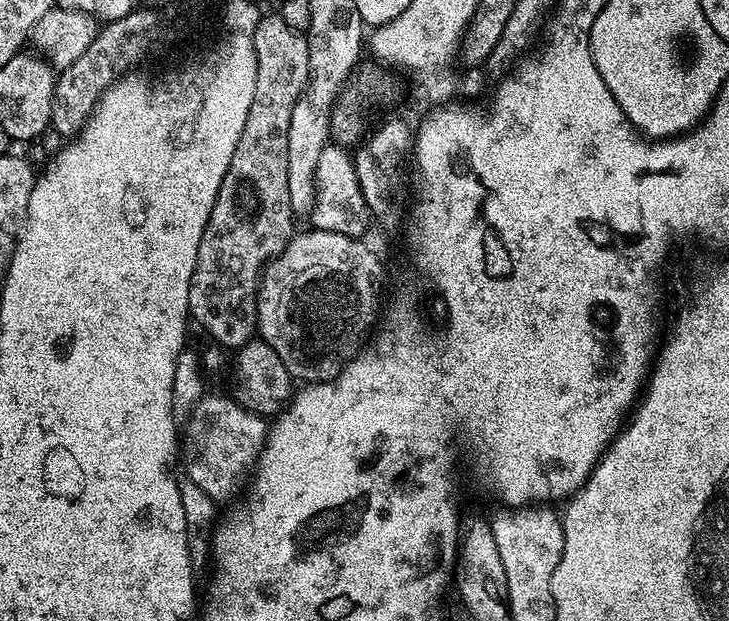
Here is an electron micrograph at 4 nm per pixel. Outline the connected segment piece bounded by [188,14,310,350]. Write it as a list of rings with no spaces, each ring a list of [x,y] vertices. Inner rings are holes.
[[[279,14],[261,15],[254,30],[254,54],[258,58],[254,102],[250,102],[250,114],[246,114],[242,138],[238,138],[234,158],[230,158],[230,170],[226,170],[226,178],[222,178],[214,210],[210,210],[210,218],[204,227],[188,303],[191,319],[195,323],[197,320],[217,340],[213,341],[226,350],[238,350],[257,335],[256,289],[260,287],[260,277],[264,275],[268,261],[277,256],[294,235],[294,213],[290,206],[290,185],[286,175],[286,142],[290,118],[294,115],[294,104],[308,87],[310,70],[307,35],[286,26]]]

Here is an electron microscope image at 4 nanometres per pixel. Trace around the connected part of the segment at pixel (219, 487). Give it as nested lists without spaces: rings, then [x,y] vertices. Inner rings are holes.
[[[205,394],[187,417],[188,429],[182,432],[182,468],[187,479],[194,481],[215,502],[228,500],[240,487],[245,487],[250,473],[265,444],[268,443],[269,421],[249,412],[231,395]],[[185,452],[185,456],[184,456]]]

